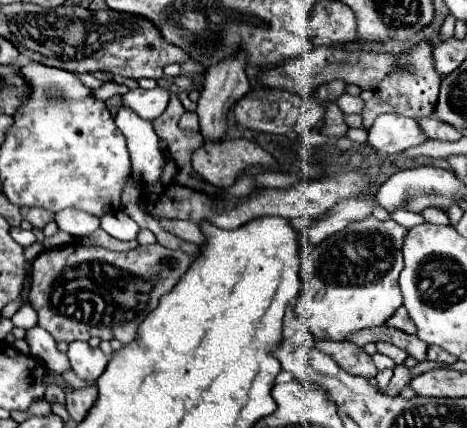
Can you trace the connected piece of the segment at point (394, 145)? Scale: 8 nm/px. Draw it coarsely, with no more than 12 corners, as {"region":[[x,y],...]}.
{"region":[[379,115],[369,143],[379,153],[401,153],[429,137],[403,115]]}

